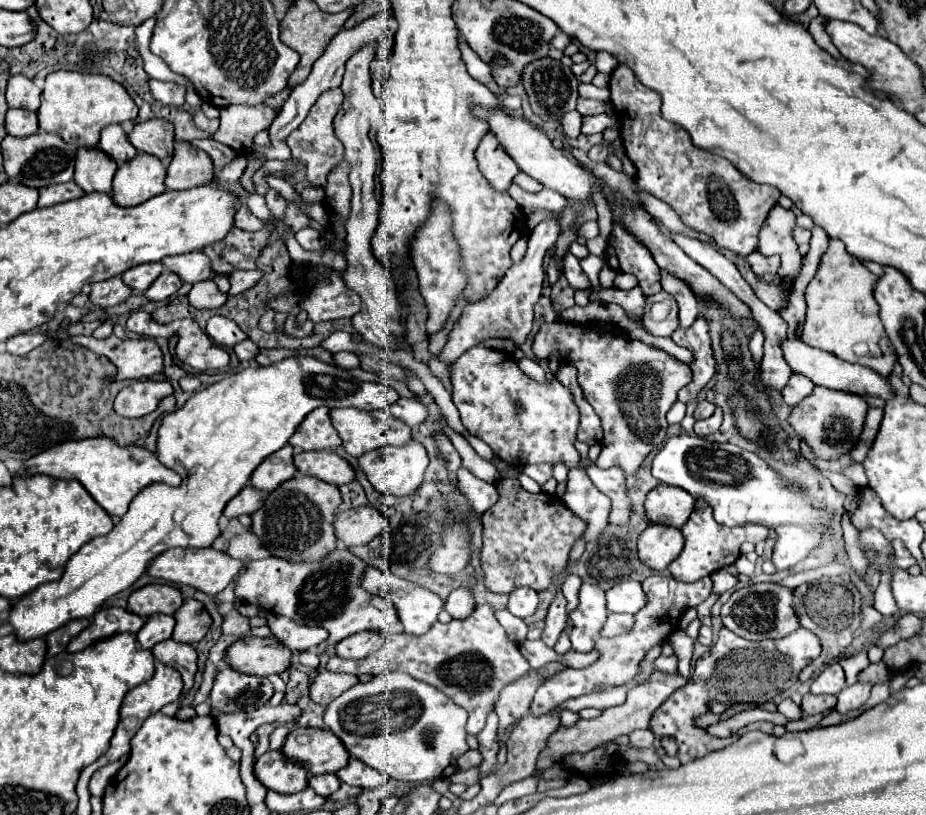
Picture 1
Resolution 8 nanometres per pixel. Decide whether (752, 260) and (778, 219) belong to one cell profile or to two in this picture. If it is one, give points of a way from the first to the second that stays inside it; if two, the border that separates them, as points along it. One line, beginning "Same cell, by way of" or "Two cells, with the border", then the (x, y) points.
Two cells, with the border (758, 250), (759, 252), (761, 252), (761, 254), (766, 256), (779, 255), (779, 258), (781, 258), (781, 267), (779, 268), (777, 278)

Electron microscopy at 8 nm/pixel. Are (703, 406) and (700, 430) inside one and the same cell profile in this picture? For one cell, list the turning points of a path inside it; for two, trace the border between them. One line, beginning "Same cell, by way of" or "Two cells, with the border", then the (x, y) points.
Two cells, with the border (697, 420), (710, 418), (715, 413), (716, 407)

